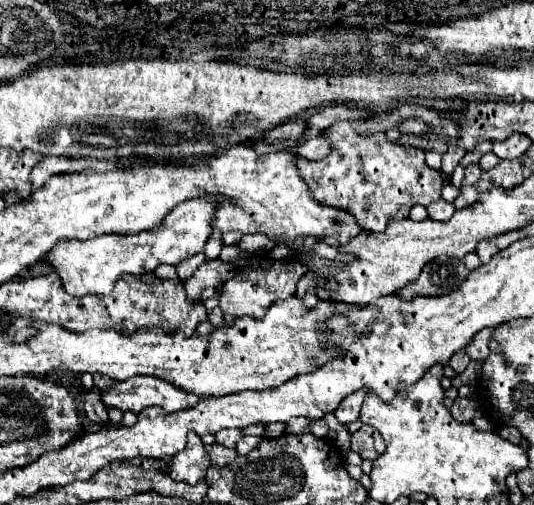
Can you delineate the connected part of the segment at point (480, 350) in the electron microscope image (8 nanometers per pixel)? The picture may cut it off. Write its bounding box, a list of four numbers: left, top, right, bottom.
[466,330,492,360]

